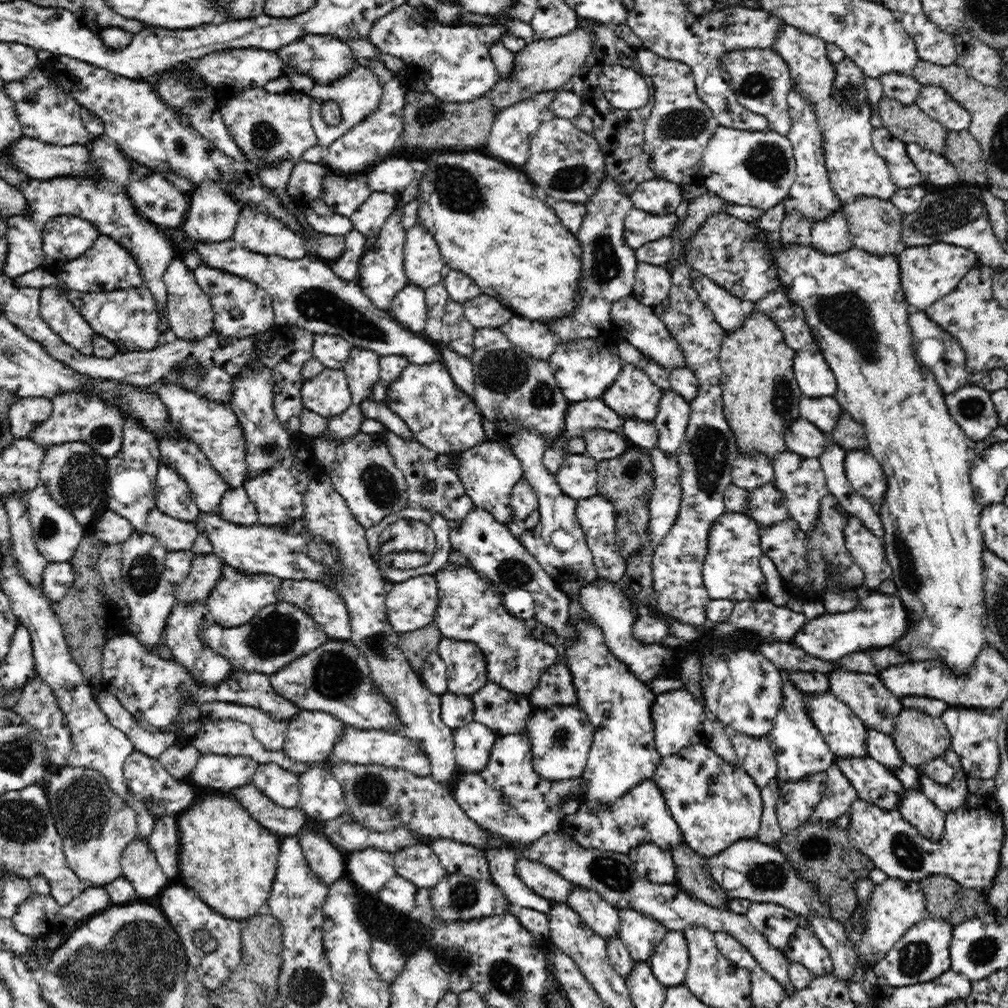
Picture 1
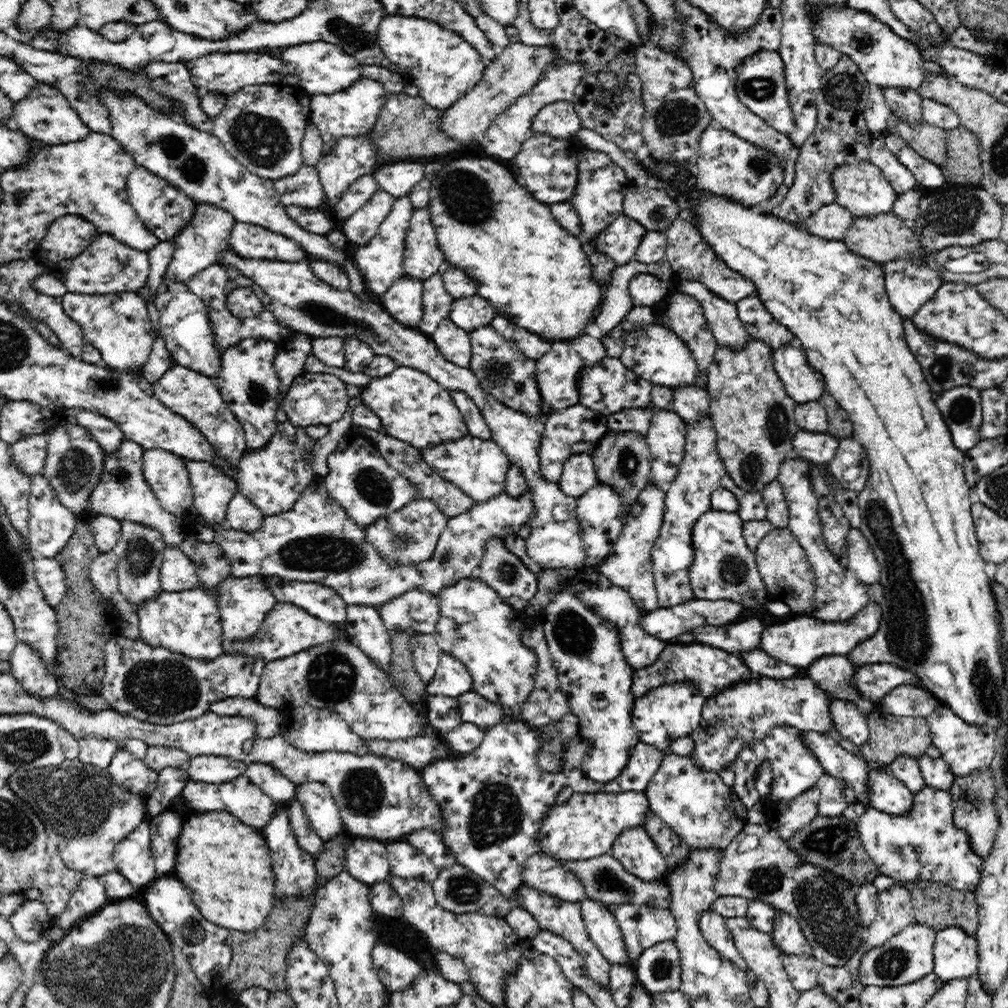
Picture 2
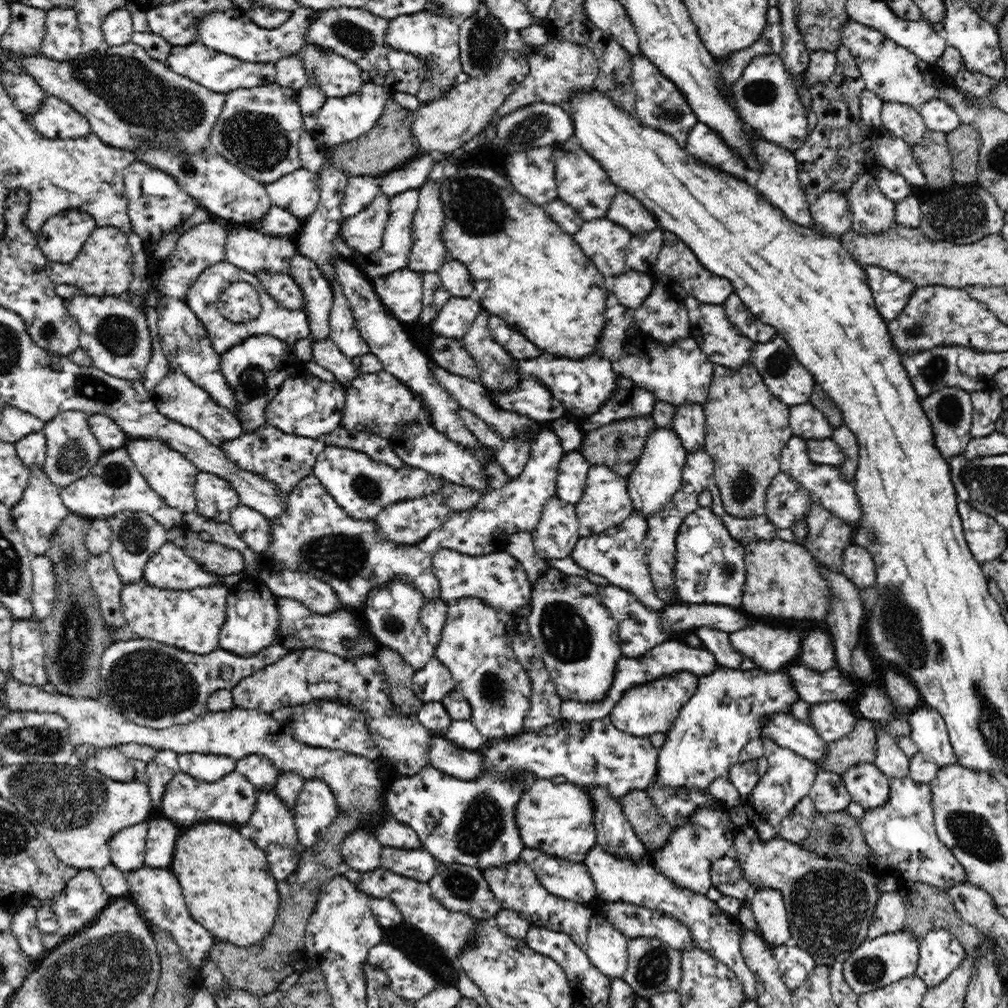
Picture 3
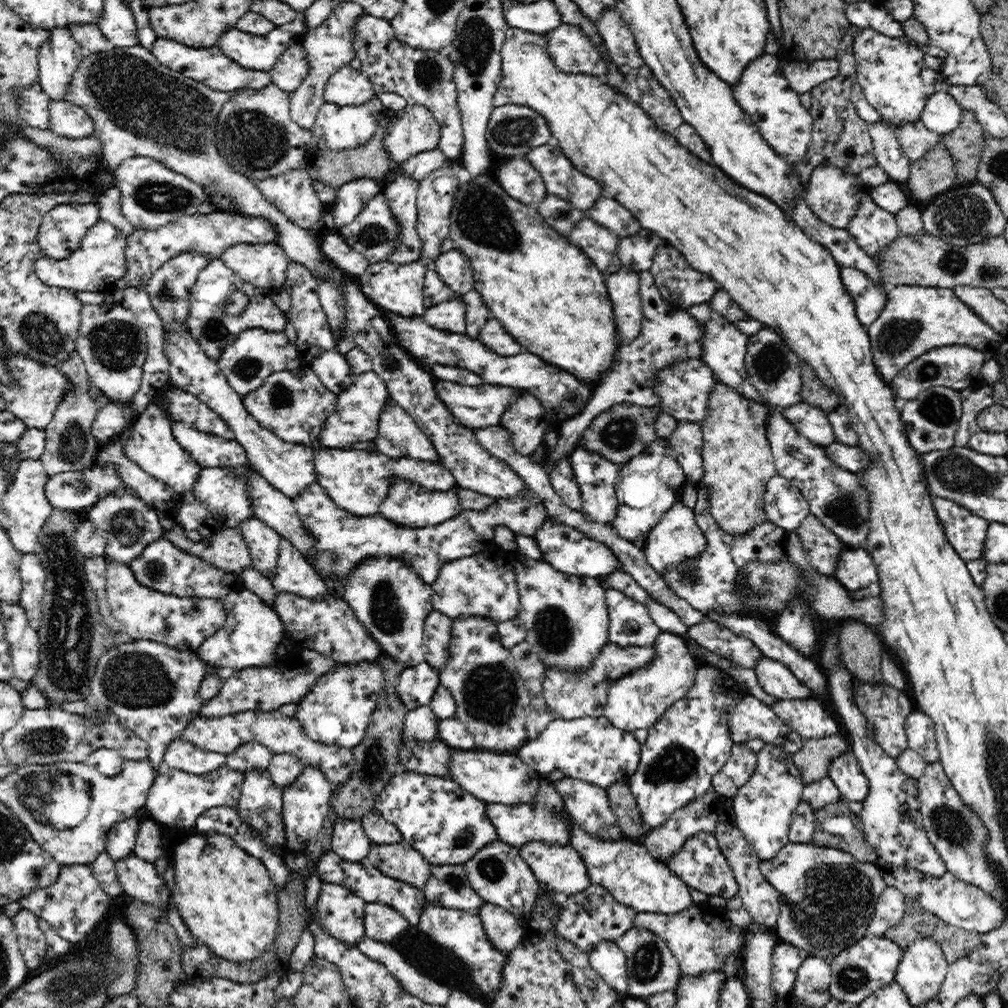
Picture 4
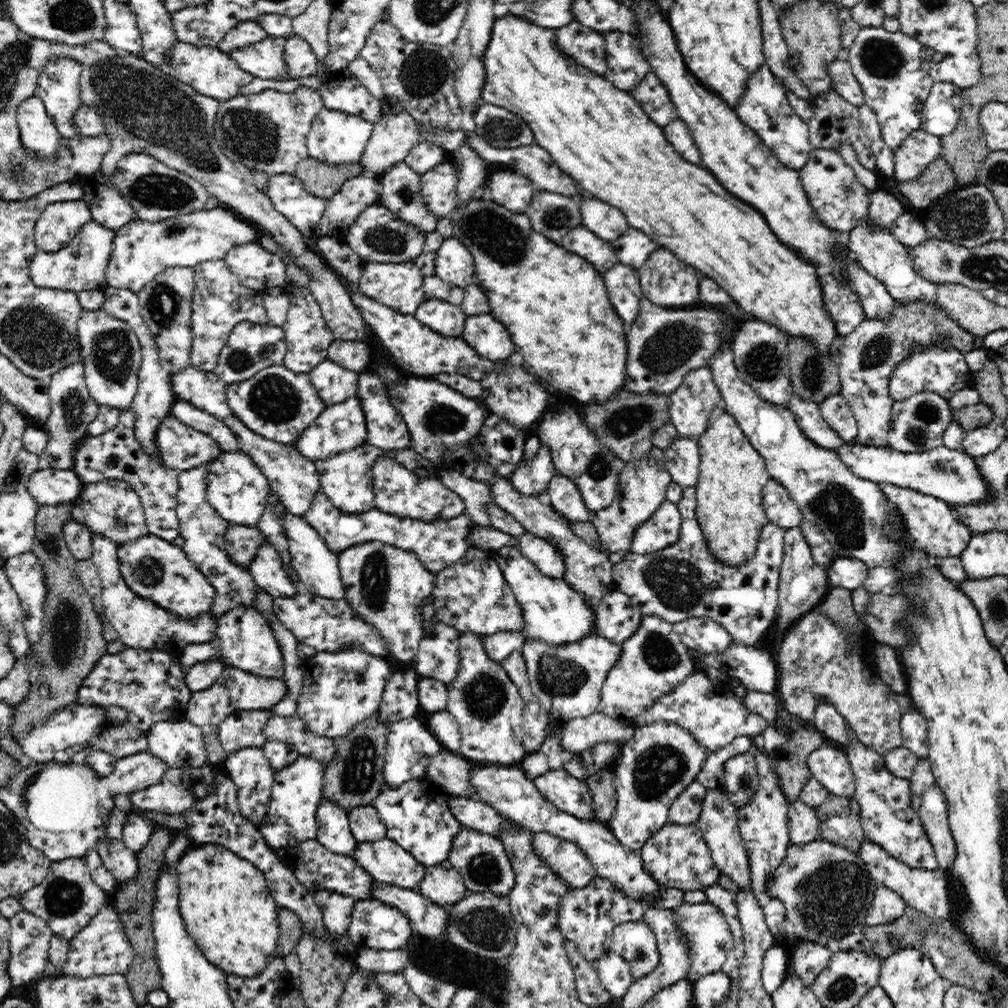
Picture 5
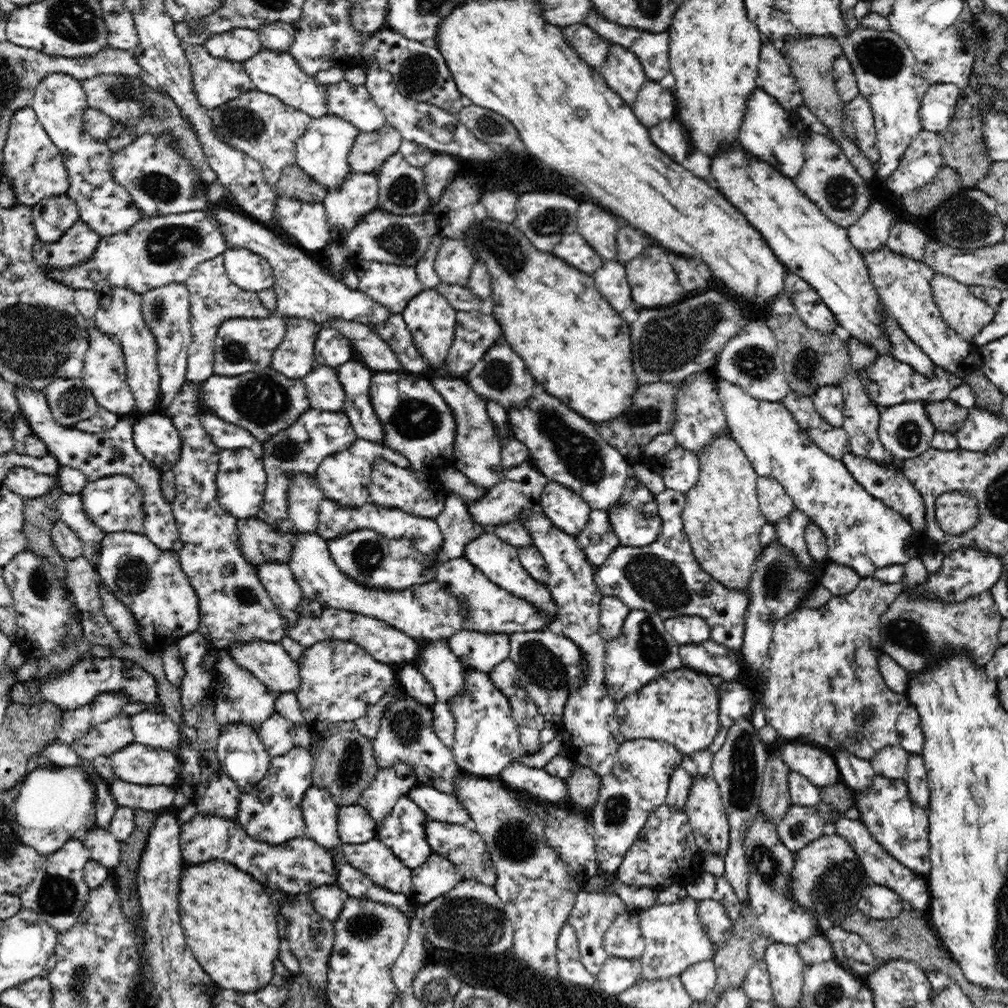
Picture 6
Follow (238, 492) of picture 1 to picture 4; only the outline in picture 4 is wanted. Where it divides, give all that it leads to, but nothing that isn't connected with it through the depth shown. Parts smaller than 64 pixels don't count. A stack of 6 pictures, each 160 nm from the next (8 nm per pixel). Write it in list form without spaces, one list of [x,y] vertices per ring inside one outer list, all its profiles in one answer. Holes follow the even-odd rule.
[[[255,517],[236,528],[239,528],[251,553],[251,566],[264,577],[272,579],[276,575],[281,535]]]

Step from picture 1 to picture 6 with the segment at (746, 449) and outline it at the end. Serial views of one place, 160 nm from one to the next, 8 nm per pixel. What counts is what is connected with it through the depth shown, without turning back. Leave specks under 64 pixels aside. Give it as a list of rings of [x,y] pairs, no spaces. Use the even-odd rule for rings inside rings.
[[[728,432],[714,434],[712,442],[698,454],[698,458],[700,465],[698,480],[688,492],[685,492],[686,500],[682,514],[684,531],[688,535],[690,547],[694,551],[699,567],[720,585],[742,591],[747,589],[753,574],[753,566],[758,558],[758,550],[761,548],[760,533],[767,524],[757,497],[758,474],[746,458],[744,451]]]

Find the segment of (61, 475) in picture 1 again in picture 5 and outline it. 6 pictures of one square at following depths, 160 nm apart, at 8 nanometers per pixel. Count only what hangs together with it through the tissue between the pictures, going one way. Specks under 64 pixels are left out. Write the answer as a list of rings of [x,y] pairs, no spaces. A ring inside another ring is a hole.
[[[82,363],[70,364],[61,368],[49,378],[48,394],[50,397],[50,416],[46,418],[44,431],[48,442],[39,455],[39,469],[70,470],[74,466],[75,446],[89,434],[88,425],[97,417],[100,405],[90,396],[87,389]]]

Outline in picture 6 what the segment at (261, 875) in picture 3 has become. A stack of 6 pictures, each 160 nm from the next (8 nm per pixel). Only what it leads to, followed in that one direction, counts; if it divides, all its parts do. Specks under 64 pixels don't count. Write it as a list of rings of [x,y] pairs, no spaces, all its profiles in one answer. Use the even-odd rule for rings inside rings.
[[[223,860],[184,865],[179,885],[180,918],[187,946],[211,982],[237,994],[257,992],[270,984],[275,961],[284,944],[278,934],[277,907],[267,890],[251,874]]]

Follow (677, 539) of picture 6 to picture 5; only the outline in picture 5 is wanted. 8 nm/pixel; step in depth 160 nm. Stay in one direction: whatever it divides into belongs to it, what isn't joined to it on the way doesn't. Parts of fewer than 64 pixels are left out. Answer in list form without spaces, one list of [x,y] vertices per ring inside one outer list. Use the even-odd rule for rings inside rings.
[[[685,487],[681,499],[675,503],[682,517],[682,538],[666,550],[656,554],[626,554],[622,562],[612,565],[612,589],[630,597],[631,605],[643,615],[656,615],[666,622],[679,623],[696,617],[708,617],[721,624],[737,644],[755,647],[777,616],[780,567],[784,557],[785,530],[769,523],[760,533],[755,558],[742,566],[724,566],[708,549],[702,527],[696,519],[696,489]]]

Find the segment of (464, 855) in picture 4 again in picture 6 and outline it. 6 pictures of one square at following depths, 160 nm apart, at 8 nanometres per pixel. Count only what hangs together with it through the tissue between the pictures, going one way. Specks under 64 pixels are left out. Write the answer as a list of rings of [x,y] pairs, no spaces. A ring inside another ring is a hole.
[[[408,794],[400,796],[390,816],[378,825],[377,838],[404,866],[416,868],[425,863],[432,853],[425,833],[425,822],[430,819],[415,802],[408,799]]]

